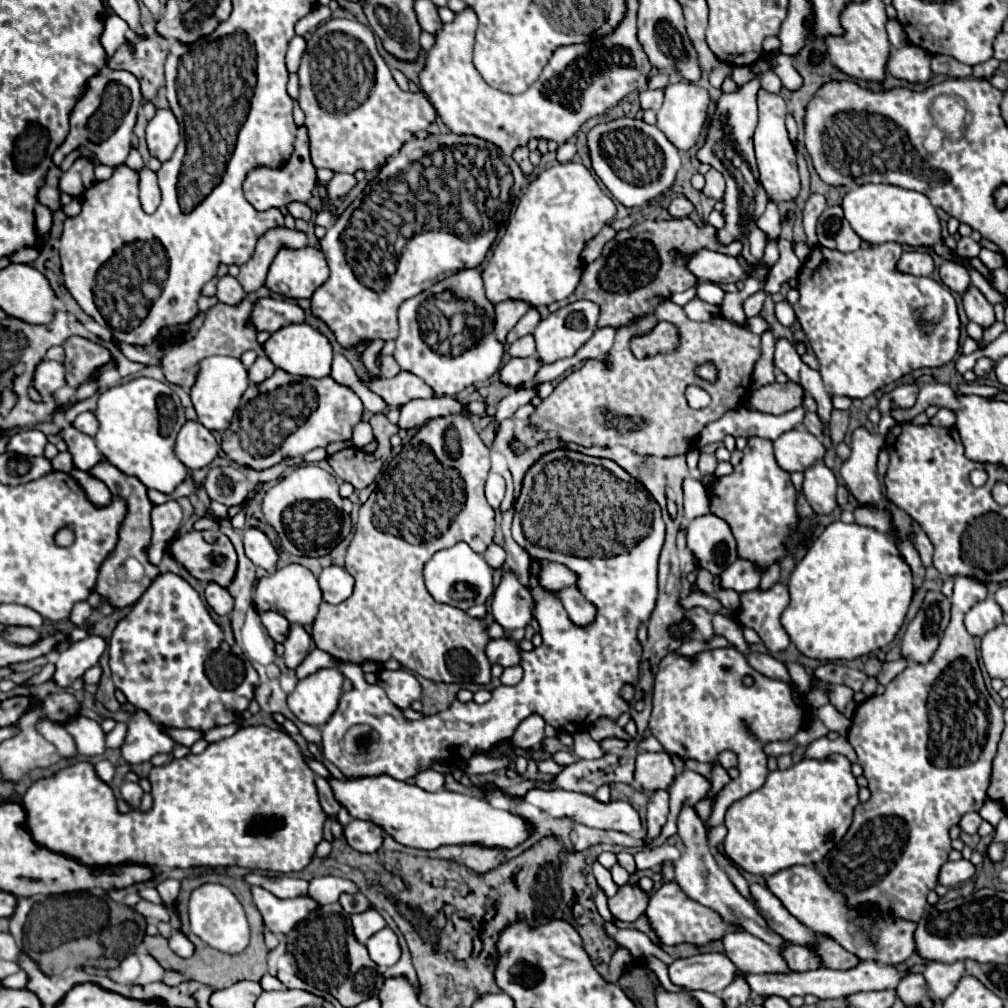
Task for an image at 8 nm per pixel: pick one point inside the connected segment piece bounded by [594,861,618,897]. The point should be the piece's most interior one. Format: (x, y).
(602, 875)

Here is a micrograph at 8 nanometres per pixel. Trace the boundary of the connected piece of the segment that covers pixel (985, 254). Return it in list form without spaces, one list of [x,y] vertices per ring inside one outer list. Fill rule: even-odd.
[[[982,247],[982,249],[980,249],[978,259],[980,259],[988,269],[996,269],[996,267],[1002,267],[1002,265],[1004,265],[1002,255],[998,255],[998,253],[994,253],[994,251],[986,249],[986,247]]]

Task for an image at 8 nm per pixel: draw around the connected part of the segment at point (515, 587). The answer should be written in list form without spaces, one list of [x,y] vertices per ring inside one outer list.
[[[506,571],[492,597],[492,615],[506,631],[526,627],[532,621],[536,601],[532,591],[520,579]]]

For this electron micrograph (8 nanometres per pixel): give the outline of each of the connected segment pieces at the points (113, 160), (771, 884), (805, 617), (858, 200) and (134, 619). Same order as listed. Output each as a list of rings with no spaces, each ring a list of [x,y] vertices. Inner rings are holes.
[[[102,69],[86,83],[84,95],[70,113],[70,133],[66,141],[54,151],[52,161],[60,165],[68,153],[86,147],[102,165],[108,167],[124,165],[128,151],[132,149],[132,131],[136,125],[140,101],[142,101],[140,83],[132,73]]]
[[[794,865],[788,869],[778,871],[776,875],[766,879],[766,887],[782,901],[782,905],[796,917],[800,919],[808,929],[812,929],[818,935],[830,935],[836,939],[844,949],[850,953],[858,955],[860,959],[868,961],[880,961],[884,965],[896,965],[906,961],[914,947],[914,931],[916,923],[910,921],[896,921],[896,923],[886,923],[884,917],[874,913],[872,917],[860,915],[856,909],[850,909],[844,905],[844,897],[832,891],[824,879],[816,873],[812,867],[804,865]]]
[[[836,521],[830,523],[820,537],[816,537],[802,561],[796,563],[788,589],[790,605],[782,613],[782,627],[798,651],[820,661],[850,661],[886,647],[896,637],[912,603],[914,579],[898,545],[888,535],[858,523],[846,525]]]
[[[866,183],[844,195],[842,209],[850,227],[860,235],[862,241],[870,245],[880,245],[886,241],[896,241],[912,247],[926,245],[932,247],[942,257],[952,259],[948,247],[942,243],[940,237],[940,219],[936,215],[936,209],[924,193],[902,189],[896,185]]]
[[[160,573],[132,611],[118,621],[108,653],[114,685],[136,709],[148,711],[156,723],[168,727],[208,731],[234,723],[258,687],[257,671],[247,661],[245,669],[240,667],[200,595],[174,573]]]

